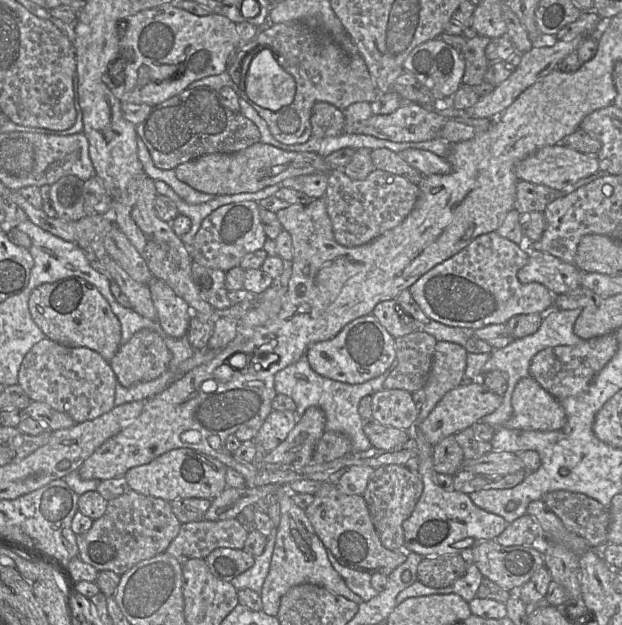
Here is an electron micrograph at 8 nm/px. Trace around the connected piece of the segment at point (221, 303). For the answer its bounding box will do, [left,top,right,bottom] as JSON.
[192,261,233,310]

